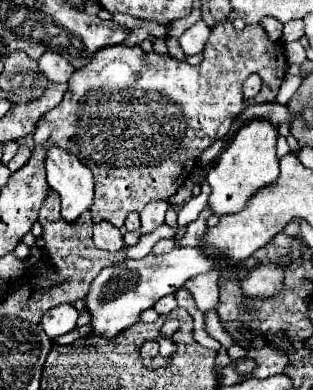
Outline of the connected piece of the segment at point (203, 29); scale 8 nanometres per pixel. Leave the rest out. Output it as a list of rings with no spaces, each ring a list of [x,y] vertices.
[[[198,21],[194,23],[190,29],[184,31],[184,35],[178,39],[180,41],[180,47],[186,55],[196,55],[204,49],[206,41],[208,41],[208,35],[210,35],[210,27],[204,23],[204,21]]]

